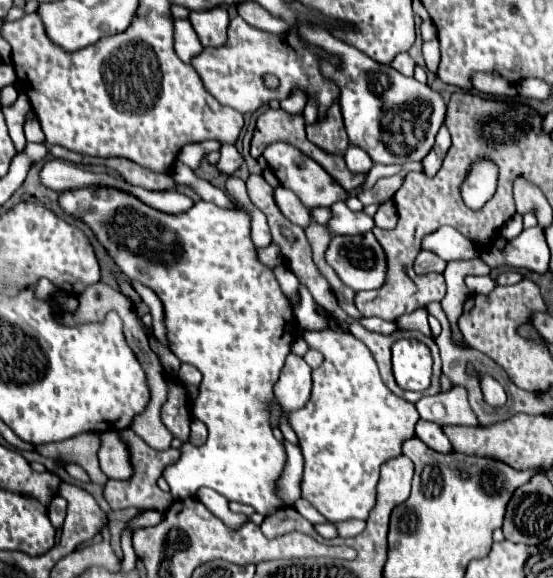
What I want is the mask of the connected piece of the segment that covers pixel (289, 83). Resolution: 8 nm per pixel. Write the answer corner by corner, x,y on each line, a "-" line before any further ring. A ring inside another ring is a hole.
233,18
229,24
229,40
219,48
205,48
199,56
193,58
193,66
199,78
205,84
205,90
223,106
235,108
241,114
255,112
261,106
267,106
271,100
285,100
293,90
301,90
307,98
317,102
317,120
325,118
325,110
335,104
341,94
341,88
333,84
331,78
325,78
319,62
329,62
335,68
341,68
337,56
327,56
319,46
307,44
297,32
269,34
257,28
251,28
243,18
-
263,74
275,74
279,78
277,90
265,90

